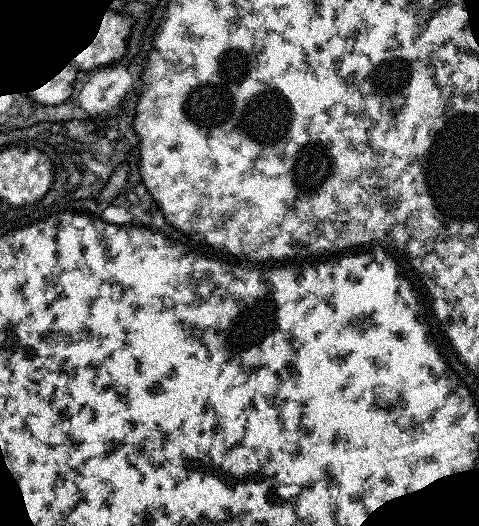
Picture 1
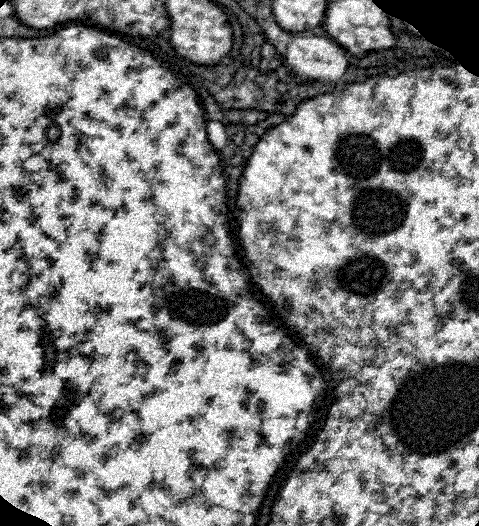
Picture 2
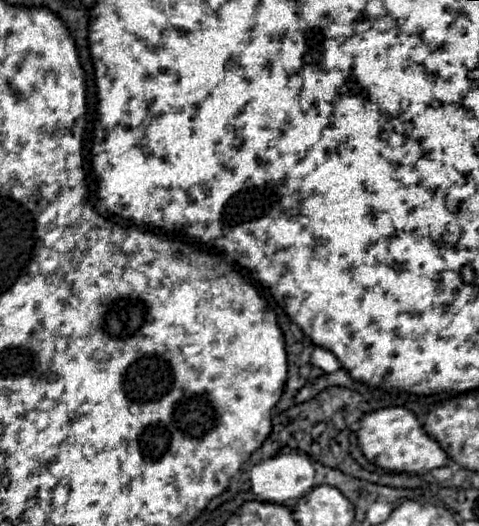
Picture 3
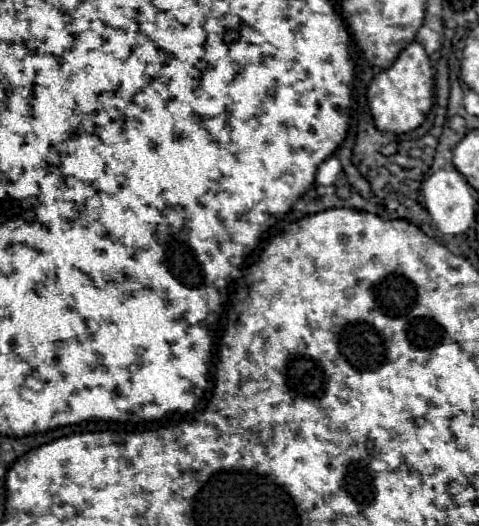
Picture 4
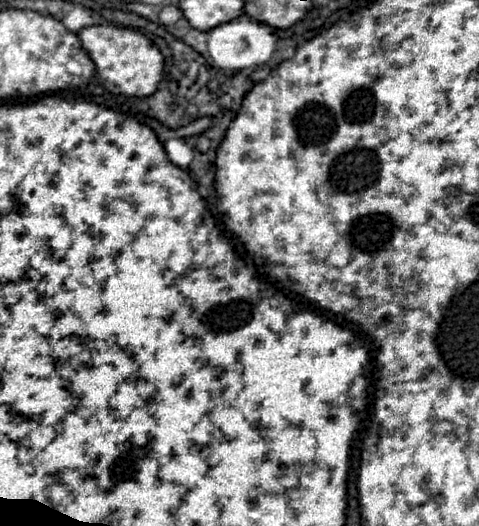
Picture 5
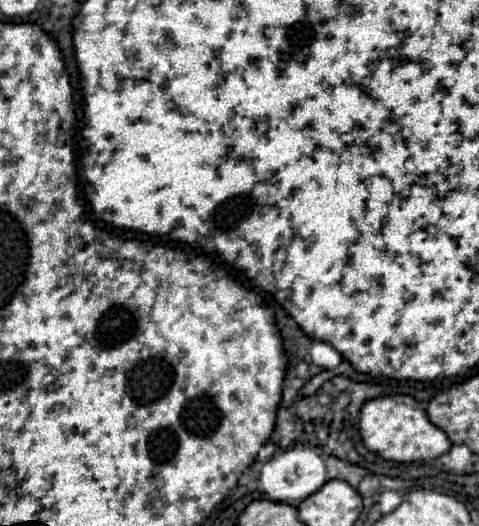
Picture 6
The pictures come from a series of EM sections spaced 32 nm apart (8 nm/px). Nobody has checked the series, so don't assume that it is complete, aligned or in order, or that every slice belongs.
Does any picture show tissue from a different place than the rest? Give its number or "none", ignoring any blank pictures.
none

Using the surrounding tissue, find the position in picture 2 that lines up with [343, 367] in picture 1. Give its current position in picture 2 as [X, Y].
[205, 406]

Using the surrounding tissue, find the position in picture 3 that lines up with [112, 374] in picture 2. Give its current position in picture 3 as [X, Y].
[290, 101]

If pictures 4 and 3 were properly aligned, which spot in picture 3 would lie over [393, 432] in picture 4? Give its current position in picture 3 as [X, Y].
[58, 401]

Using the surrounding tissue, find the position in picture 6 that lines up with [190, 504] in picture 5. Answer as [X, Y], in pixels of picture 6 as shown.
[227, 17]

